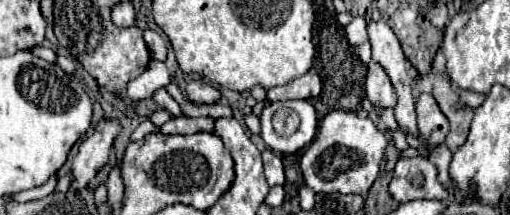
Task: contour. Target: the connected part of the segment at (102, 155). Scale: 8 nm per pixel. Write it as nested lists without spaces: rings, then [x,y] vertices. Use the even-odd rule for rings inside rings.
[[[101,121],[95,127],[95,133],[81,143],[79,153],[75,155],[71,165],[73,193],[79,193],[83,187],[87,187],[91,179],[105,167],[113,147],[113,139],[117,137],[119,131],[121,131],[121,125],[117,121]]]

